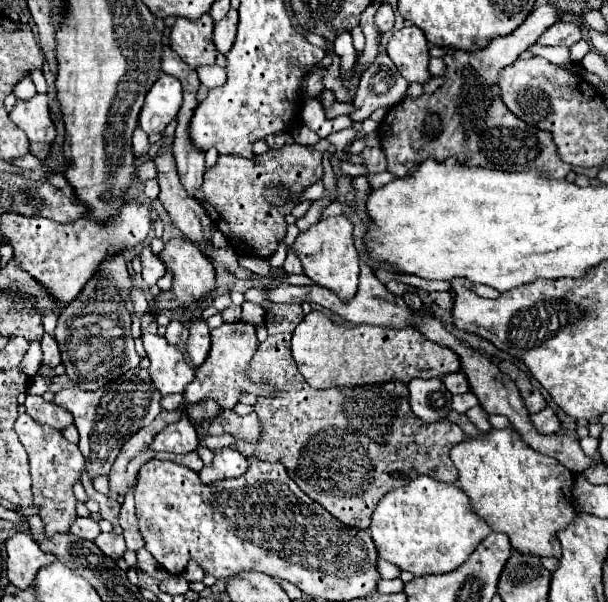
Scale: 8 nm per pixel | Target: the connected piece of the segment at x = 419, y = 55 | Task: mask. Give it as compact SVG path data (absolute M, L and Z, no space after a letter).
M405 24L401 30L393 32L387 42L387 54L407 82L425 84L429 80L429 48L421 28Z

